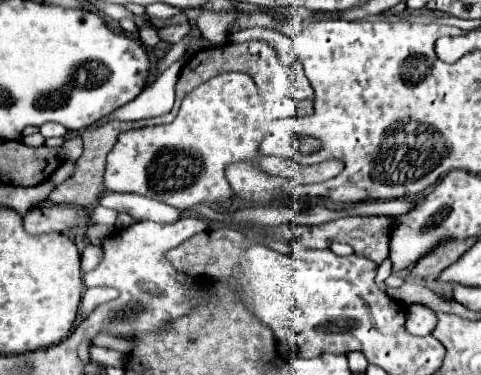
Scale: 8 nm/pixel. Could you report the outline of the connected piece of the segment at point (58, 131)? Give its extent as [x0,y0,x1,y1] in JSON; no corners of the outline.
[40,123,68,137]

